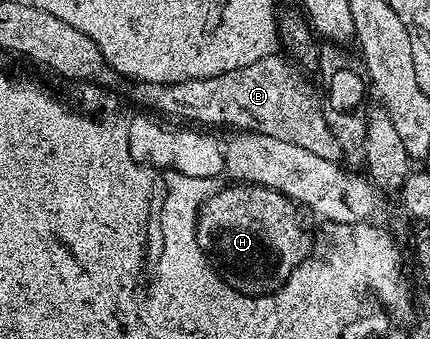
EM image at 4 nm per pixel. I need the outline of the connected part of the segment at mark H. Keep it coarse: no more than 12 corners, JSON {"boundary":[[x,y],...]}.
{"boundary":[[236,182],[195,235],[234,291],[266,295],[312,254],[296,204]]}

